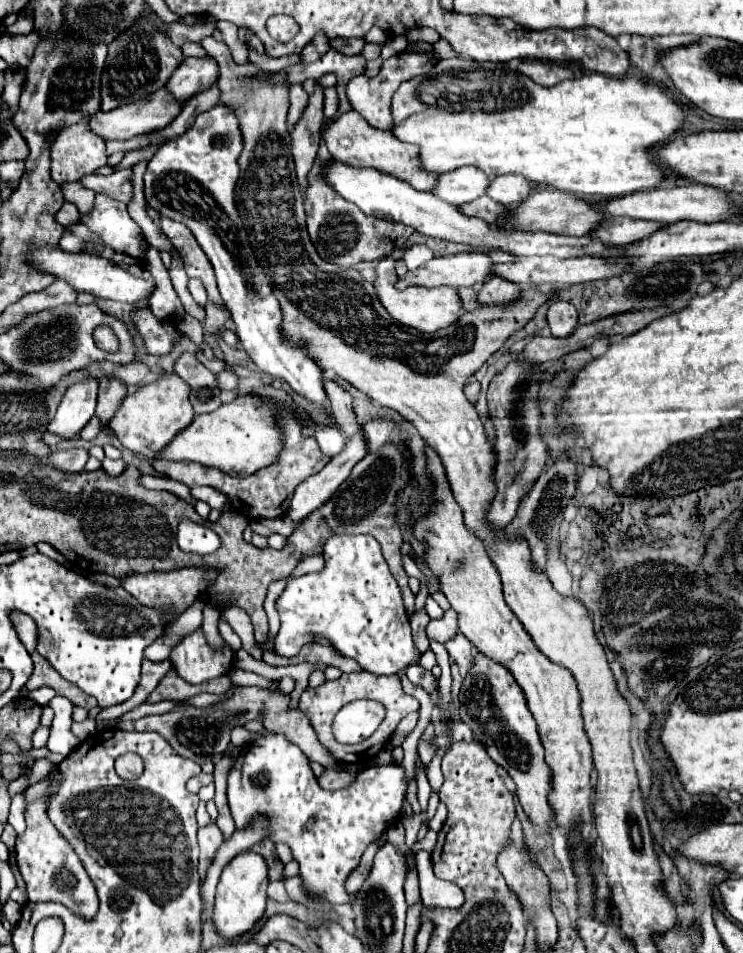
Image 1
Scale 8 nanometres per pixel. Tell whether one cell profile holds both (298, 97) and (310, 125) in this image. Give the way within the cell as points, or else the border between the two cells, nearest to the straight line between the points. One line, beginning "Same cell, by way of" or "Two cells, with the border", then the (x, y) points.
Two cells, with the border (290, 127), (296, 126), (298, 124), (298, 121), (301, 120), (303, 110), (306, 110), (307, 102), (309, 102), (309, 94)

